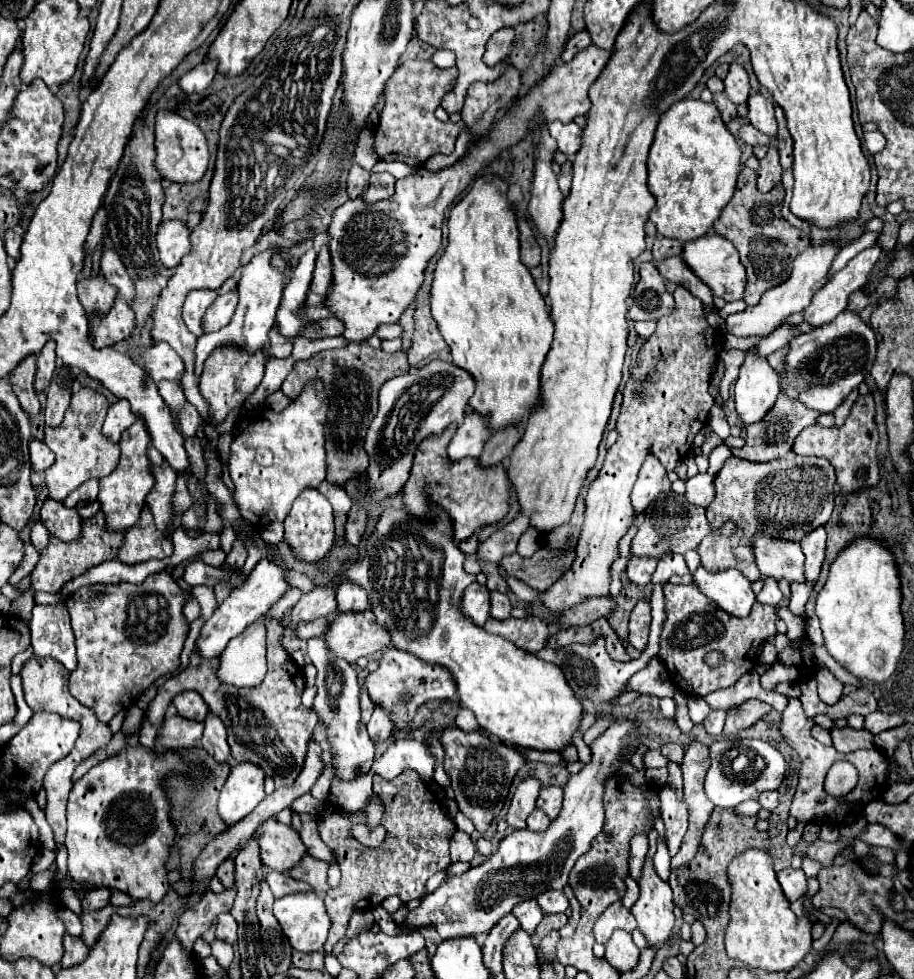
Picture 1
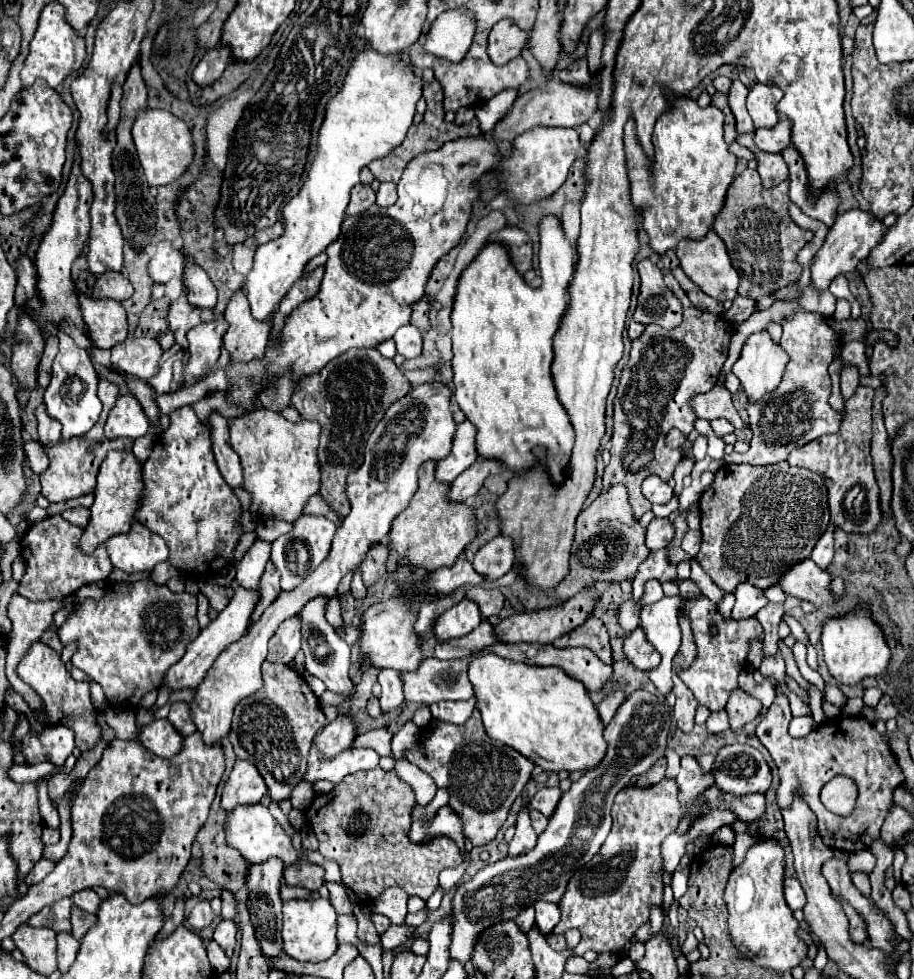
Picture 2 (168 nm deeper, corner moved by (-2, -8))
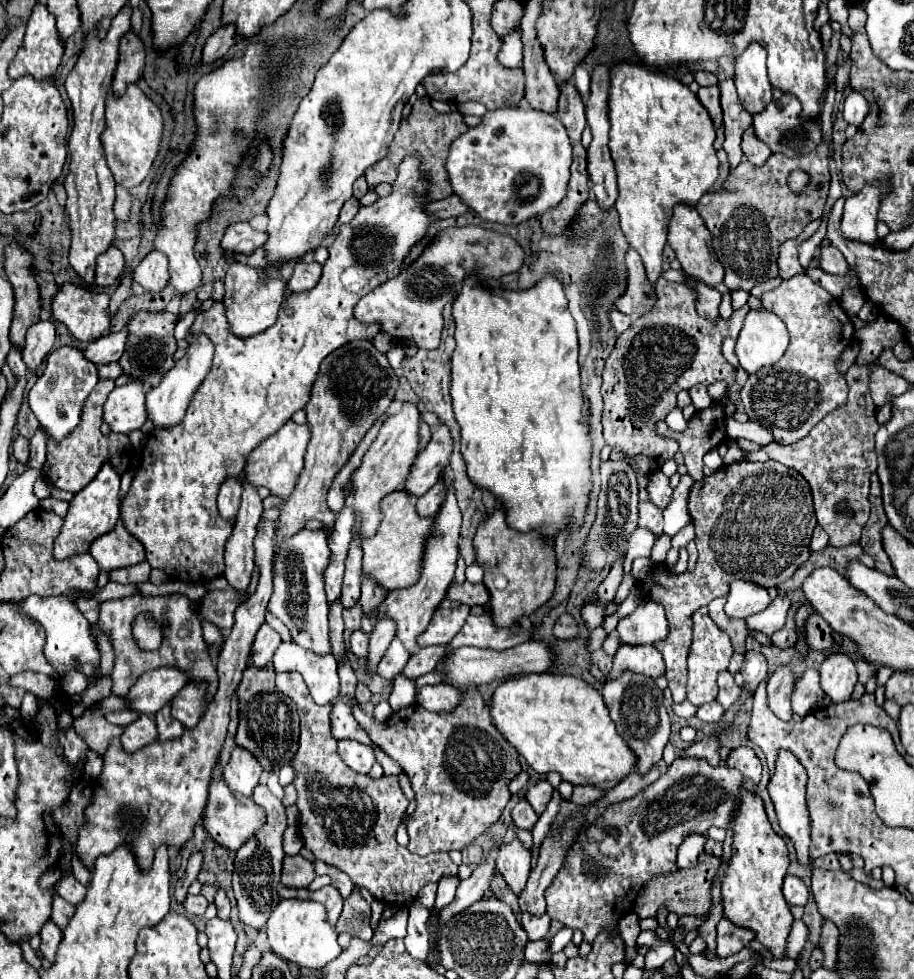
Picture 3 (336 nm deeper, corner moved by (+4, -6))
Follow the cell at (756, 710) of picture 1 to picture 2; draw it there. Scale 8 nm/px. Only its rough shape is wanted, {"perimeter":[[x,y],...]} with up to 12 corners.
{"perimeter":[[736,688],[730,694],[726,712],[730,730],[752,722],[762,702]]}

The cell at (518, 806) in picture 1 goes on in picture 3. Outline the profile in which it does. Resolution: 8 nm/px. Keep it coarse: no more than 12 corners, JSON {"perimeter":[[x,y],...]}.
{"perimeter":[[504,846],[498,872],[520,896],[530,874],[530,850]]}

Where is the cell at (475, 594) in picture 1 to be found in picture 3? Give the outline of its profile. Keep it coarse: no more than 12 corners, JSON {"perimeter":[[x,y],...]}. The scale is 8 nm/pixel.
{"perimeter":[[442,600],[418,646],[444,646],[464,626],[470,606]]}

